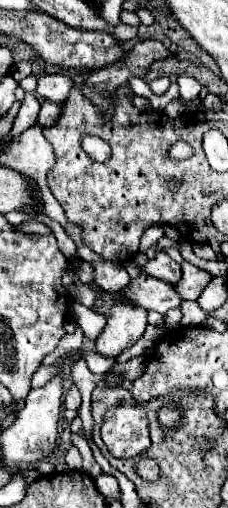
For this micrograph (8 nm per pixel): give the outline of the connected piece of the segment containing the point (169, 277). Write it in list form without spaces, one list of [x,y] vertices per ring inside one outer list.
[[[159,251],[155,255],[155,259],[147,261],[147,265],[143,267],[143,271],[147,275],[163,279],[167,283],[177,283],[181,279],[181,265],[177,261],[173,261],[165,251]]]

